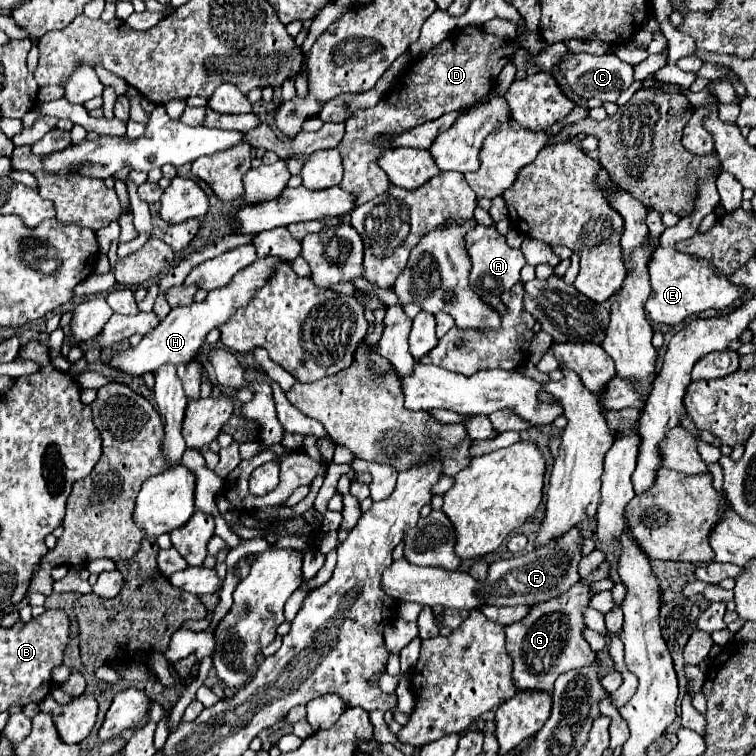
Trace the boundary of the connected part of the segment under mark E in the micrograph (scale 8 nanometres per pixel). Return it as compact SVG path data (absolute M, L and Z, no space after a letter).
M714 176L698 178L698 198L694 200L694 212L684 216L676 226L666 228L664 234L660 236L660 246L658 246L658 250L654 252L654 256L648 264L650 282L652 282L652 296L644 304L644 308L648 310L648 314L654 322L674 326L674 324L680 324L684 318L698 314L698 312L704 312L704 310L710 310L710 308L712 310L724 310L730 304L734 304L736 300L740 300L744 290L746 290L742 286L732 284L710 262L674 250L676 240L692 236L694 230L698 228L698 224L702 222L702 218L706 214L714 212L716 206L720 204L720 196L718 196L714 182L716 182Z

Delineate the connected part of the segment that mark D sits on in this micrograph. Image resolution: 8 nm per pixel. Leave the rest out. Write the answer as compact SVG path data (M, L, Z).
M468 26L468 30L464 28L454 30L428 54L410 62L404 68L404 72L396 78L390 92L374 108L358 110L350 120L346 120L346 134L338 144L344 164L344 180L340 186L346 188L348 192L358 192L356 204L380 196L382 192L386 192L386 188L390 188L390 182L376 164L378 152L384 150L374 142L380 134L398 134L428 120L436 120L442 114L476 104L484 94L488 94L494 88L492 80L500 74L500 70L508 62L516 64L518 68L516 76L522 78L528 62L536 62L540 70L552 70L552 66L558 64L558 56L564 54L566 46L562 42L556 42L548 46L542 54L538 54L538 58L528 58L526 52L514 48L512 44L504 42L498 36L484 32L482 26Z

